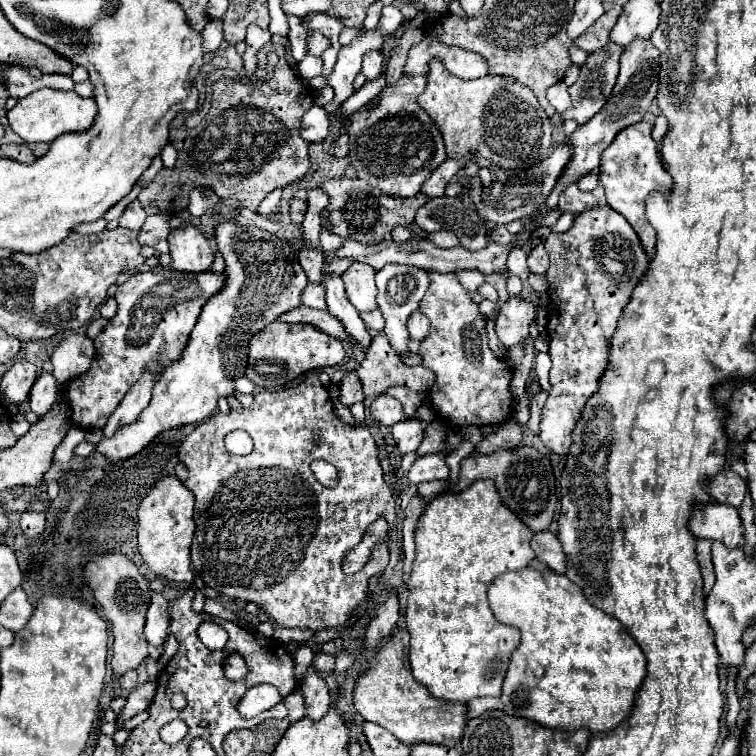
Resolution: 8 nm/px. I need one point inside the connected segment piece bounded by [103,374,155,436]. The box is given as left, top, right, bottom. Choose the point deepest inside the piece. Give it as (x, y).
(136, 400)

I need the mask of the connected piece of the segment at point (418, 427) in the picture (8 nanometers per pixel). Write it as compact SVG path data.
M407 418L403 422L397 422L391 428L391 432L397 448L403 454L409 454L409 452L415 452L423 440L423 422L417 418Z

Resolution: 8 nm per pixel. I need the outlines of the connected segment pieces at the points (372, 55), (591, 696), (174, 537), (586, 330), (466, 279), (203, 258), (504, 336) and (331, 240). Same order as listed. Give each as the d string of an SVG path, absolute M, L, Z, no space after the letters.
M367 52L363 56L363 68L361 72L367 76L367 80L375 80L379 74L381 74L381 64L383 64L383 56L379 52Z
M521 568L497 576L487 590L487 598L497 620L519 628L521 644L511 656L503 682L503 694L491 700L471 700L467 704L471 712L469 718L477 716L475 708L487 708L533 720L551 730L575 732L587 728L593 734L611 732L629 718L635 704L635 694L645 678L645 654L619 620L587 602L577 584L563 574L555 574L553 570Z
M177 476L161 478L145 496L145 500L139 504L137 516L139 516L139 526L137 526L139 546L137 548L143 562L149 566L149 570L167 580L193 582L195 572L189 560L189 546L193 540L193 530L195 530L193 496L181 484L181 480Z
M609 206L591 208L587 212L581 212L567 232L563 232L563 234L555 232L555 234L547 236L545 250L549 252L549 260L551 260L551 266L547 270L547 280L549 280L547 332L550 337L548 353L553 362L551 372L549 372L549 382L553 388L543 406L539 438L555 454L567 454L569 446L571 446L571 430L581 416L585 400L591 394L595 394L597 380L607 366L609 338L615 332L615 326L617 326L623 306L629 302L633 286L639 282L639 276L645 274L649 258L647 258L635 230L631 228L631 224Z
M465 270L465 272L459 272L457 276L459 276L461 284L463 284L469 292L475 292L475 290L485 282L485 276L483 276L481 272L473 272L473 270L471 270L471 272L467 272L467 270Z
M193 224L175 228L169 232L169 250L171 250L171 268L179 272L207 272L213 264L215 250L211 248L211 240Z
M509 298L497 316L495 332L499 334L499 340L505 348L511 348L515 344L521 344L529 336L529 326L535 318L533 304L527 304L517 298Z
M321 228L321 244L325 248L325 252L337 252L337 246L343 244L343 238L335 236L331 230Z

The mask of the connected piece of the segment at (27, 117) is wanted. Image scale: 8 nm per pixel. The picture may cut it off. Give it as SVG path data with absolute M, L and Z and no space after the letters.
M41 88L17 100L17 104L7 112L7 120L13 132L21 136L25 142L53 142L57 136L65 132L81 132L89 128L93 124L95 114L97 114L97 106L93 98L81 98L73 90L61 92L61 90Z

